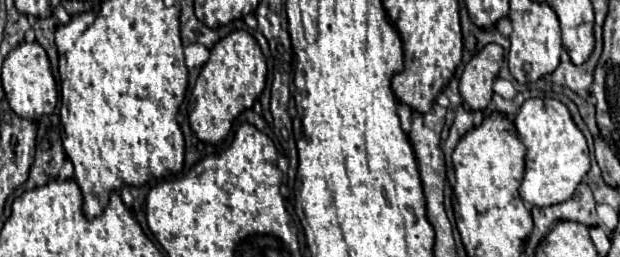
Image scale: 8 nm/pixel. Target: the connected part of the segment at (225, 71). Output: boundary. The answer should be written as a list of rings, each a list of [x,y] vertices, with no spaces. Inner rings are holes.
[[[233,30],[229,32],[223,40],[219,40],[213,48],[211,48],[211,58],[205,62],[195,86],[193,86],[193,92],[191,92],[191,100],[189,100],[189,124],[193,128],[193,132],[205,140],[205,142],[211,142],[211,144],[221,144],[225,140],[225,136],[231,132],[231,126],[233,126],[233,120],[245,110],[245,108],[251,108],[253,102],[259,98],[259,94],[263,92],[265,88],[265,58],[263,58],[263,52],[257,44],[257,40],[245,32],[245,30]]]

